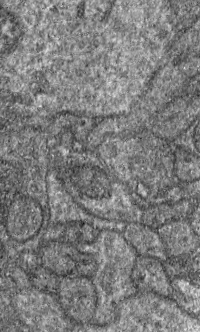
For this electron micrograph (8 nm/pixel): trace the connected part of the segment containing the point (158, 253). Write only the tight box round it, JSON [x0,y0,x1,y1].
[122,222,169,262]

